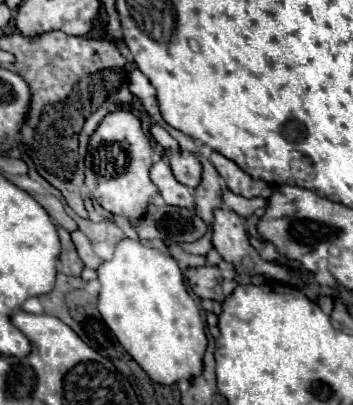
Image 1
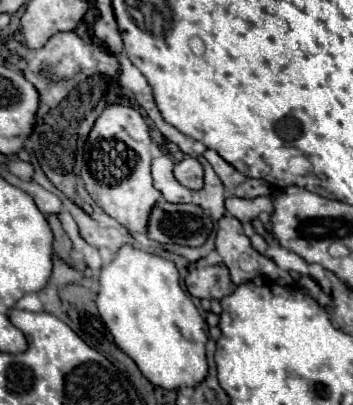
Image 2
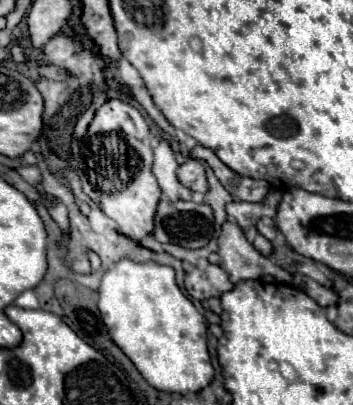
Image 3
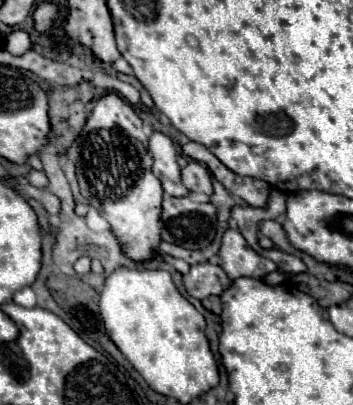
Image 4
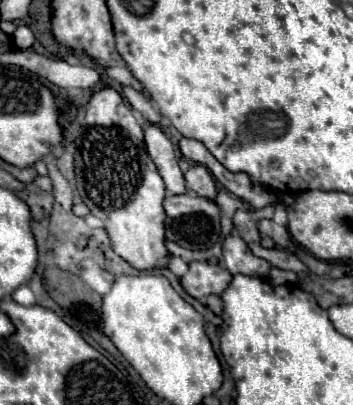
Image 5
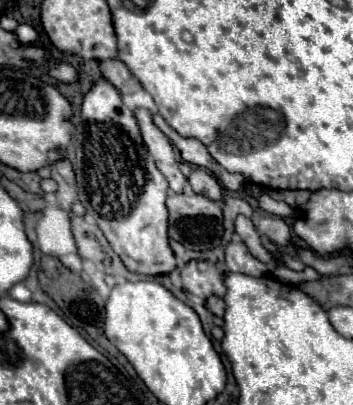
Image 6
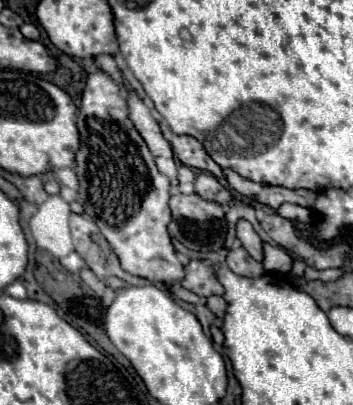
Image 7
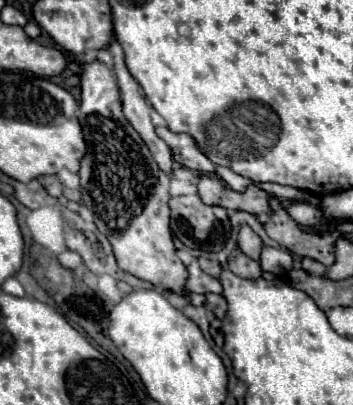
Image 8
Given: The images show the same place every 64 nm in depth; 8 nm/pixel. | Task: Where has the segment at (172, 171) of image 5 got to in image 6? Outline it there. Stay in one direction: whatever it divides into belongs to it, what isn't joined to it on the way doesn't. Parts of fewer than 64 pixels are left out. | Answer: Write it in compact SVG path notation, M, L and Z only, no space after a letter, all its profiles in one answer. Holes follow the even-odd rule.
M136 108L136 118L138 118L140 130L142 130L144 144L150 152L150 156L154 158L158 170L166 176L166 180L168 180L168 184L174 192L182 192L184 184L186 184L186 178L178 168L178 162L176 162L174 148L172 148L170 140L154 126L152 114L146 108Z

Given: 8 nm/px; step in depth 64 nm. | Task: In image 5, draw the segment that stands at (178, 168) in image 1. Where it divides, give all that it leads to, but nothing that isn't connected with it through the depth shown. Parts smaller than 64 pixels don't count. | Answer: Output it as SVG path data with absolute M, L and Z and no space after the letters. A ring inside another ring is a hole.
M202 164L190 166L184 172L184 180L186 180L186 188L194 190L198 196L204 196L208 200L216 198L216 182L206 166L202 166Z

